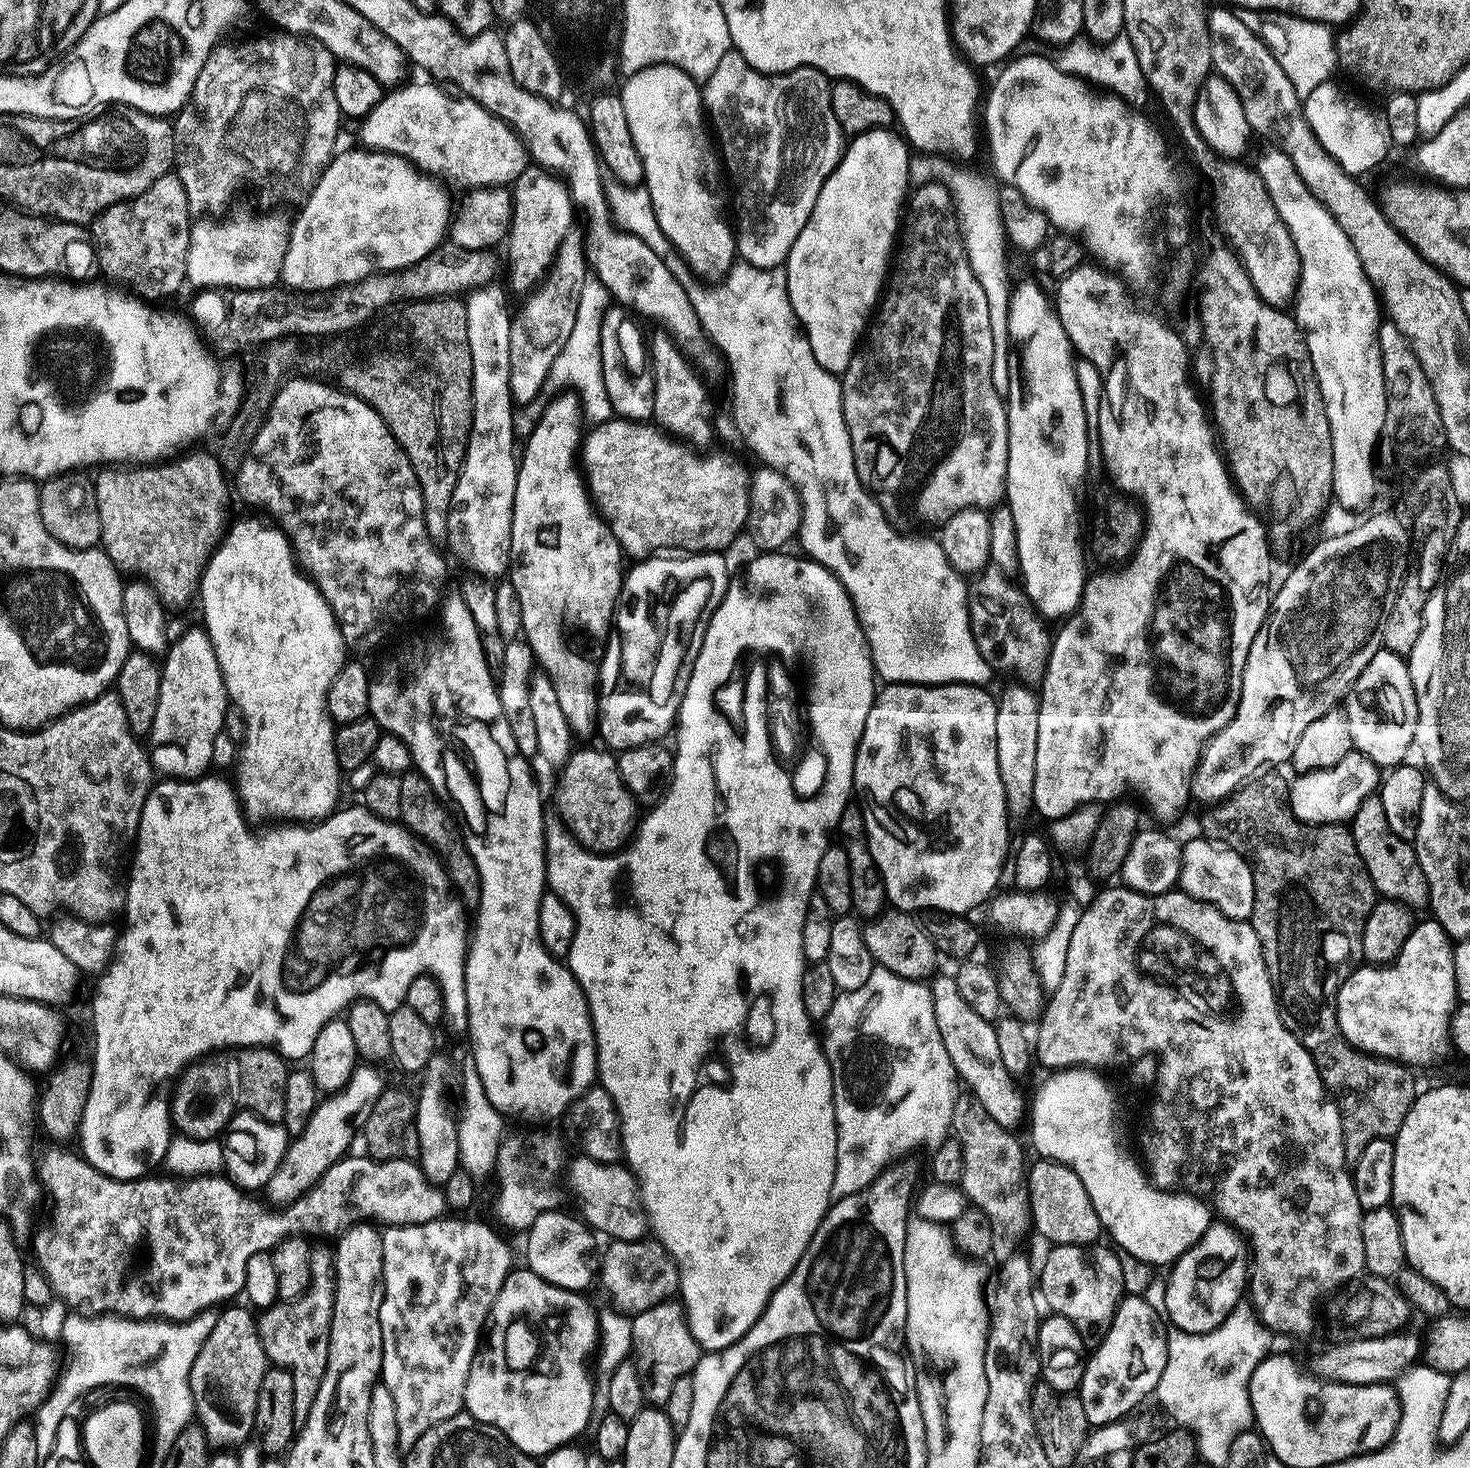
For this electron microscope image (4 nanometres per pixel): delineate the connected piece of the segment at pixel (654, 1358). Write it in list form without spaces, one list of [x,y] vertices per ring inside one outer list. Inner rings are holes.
[[[665,1302],[650,1310],[642,1310],[635,1313],[631,1321],[631,1355],[640,1374],[644,1399],[649,1405],[663,1406],[670,1398],[670,1390],[674,1390],[674,1382],[683,1376],[691,1377],[696,1369],[702,1355],[700,1343],[688,1329],[683,1307],[676,1302]]]

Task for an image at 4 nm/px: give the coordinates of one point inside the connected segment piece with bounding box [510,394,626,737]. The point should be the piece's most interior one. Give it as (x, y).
(565, 562)

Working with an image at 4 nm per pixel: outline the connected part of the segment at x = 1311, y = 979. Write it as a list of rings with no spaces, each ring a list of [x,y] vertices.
[[[1275,771],[1257,775],[1220,803],[1211,805],[1205,811],[1208,813],[1204,816],[1203,835],[1225,848],[1233,848],[1252,867],[1254,910],[1250,923],[1254,934],[1258,934],[1258,942],[1262,942],[1262,954],[1276,991],[1276,1007],[1286,1030],[1297,1036],[1316,1059],[1324,1089],[1330,1094],[1344,1092],[1337,1095],[1335,1101],[1340,1107],[1346,1158],[1354,1162],[1370,1142],[1395,1137],[1418,1095],[1416,1080],[1405,1065],[1361,1052],[1345,1038],[1338,1026],[1338,990],[1364,960],[1364,920],[1376,904],[1378,893],[1358,854],[1358,846],[1354,846],[1351,831],[1344,824],[1303,824],[1297,820],[1288,807],[1286,780],[1272,772]]]

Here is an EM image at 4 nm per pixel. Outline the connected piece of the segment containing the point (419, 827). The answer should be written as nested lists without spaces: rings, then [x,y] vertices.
[[[409,770],[400,776],[402,782],[402,810],[400,820],[404,826],[411,828],[444,862],[444,869],[460,898],[466,902],[476,902],[480,899],[480,875],[478,866],[470,854],[464,841],[464,834],[457,817],[450,811],[449,805],[443,799],[439,800],[437,789],[430,786],[426,777],[415,770]]]

